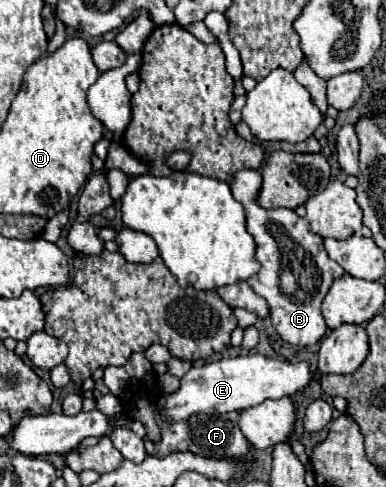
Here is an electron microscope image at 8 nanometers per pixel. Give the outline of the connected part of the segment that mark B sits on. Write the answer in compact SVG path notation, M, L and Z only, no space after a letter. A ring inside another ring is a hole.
M238 171L236 177L234 177L234 183L232 183L232 195L244 205L246 209L246 227L248 227L248 233L254 237L256 241L256 261L260 263L260 271L256 275L252 275L248 279L250 287L254 289L256 295L264 297L270 305L270 319L272 319L272 325L276 329L276 333L280 335L282 341L286 341L288 345L316 345L328 331L326 323L324 323L324 317L320 313L320 305L322 305L322 299L326 297L330 285L334 279L342 277L344 275L344 269L332 261L324 249L324 239L316 233L310 233L308 231L308 221L304 217L298 217L292 209L262 209L258 205L258 193L260 193L260 185L262 185L262 175L260 171ZM284 259L288 259L288 269L294 271L294 269L300 269L300 291L298 295L284 295L282 289L280 289L280 275L282 275L282 269L284 269Z

